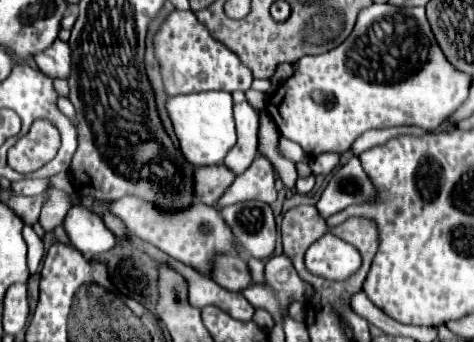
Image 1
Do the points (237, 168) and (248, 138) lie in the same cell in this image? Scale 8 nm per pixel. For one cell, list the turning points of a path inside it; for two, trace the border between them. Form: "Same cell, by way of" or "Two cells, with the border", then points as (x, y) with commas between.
Same cell, by way of (249, 154)

